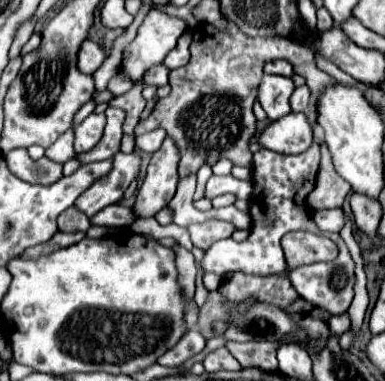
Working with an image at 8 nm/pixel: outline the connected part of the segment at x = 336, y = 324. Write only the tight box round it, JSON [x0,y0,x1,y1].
[329,311,351,337]

